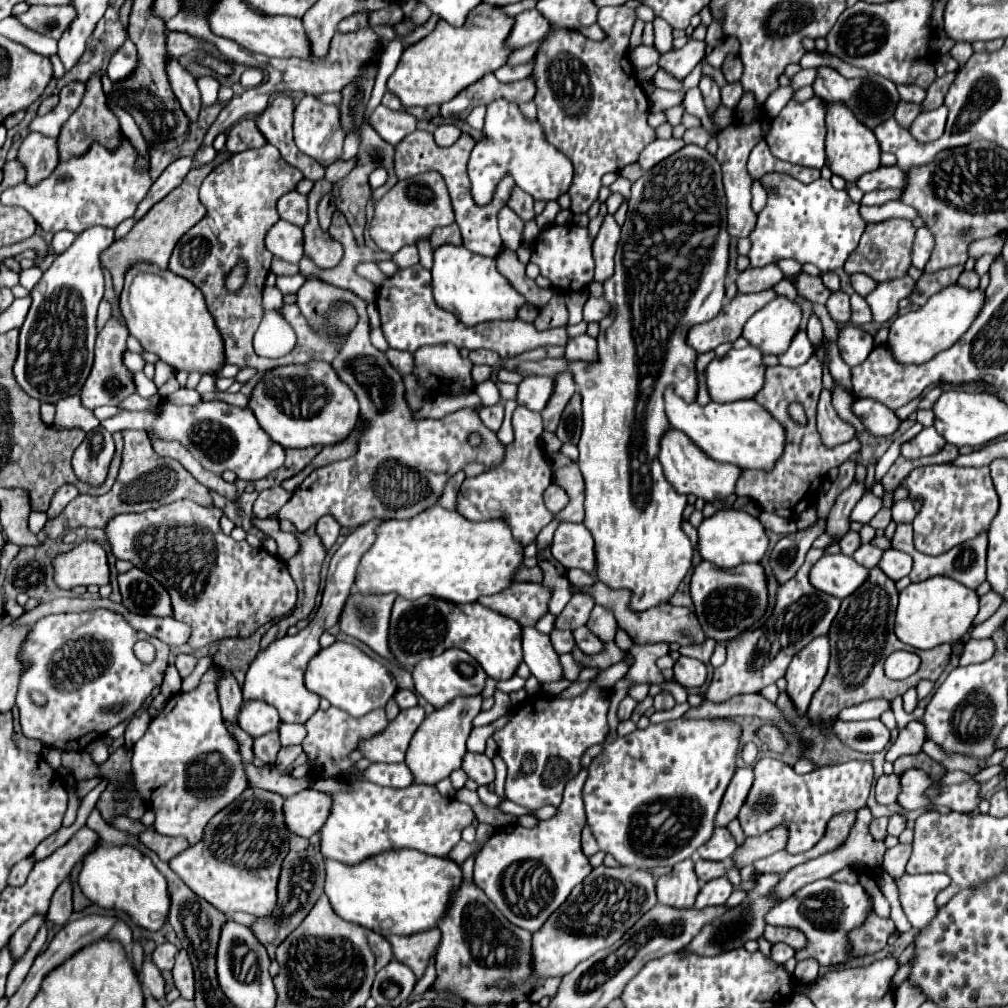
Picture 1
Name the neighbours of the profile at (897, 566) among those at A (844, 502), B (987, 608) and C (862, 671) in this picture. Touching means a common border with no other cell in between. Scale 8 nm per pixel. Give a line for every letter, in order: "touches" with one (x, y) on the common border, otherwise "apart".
A: apart
B: apart
C: touches (886, 574)

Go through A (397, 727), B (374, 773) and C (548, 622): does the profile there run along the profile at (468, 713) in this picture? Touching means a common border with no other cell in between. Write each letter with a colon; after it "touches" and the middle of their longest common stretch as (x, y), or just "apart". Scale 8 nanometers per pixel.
A: touches (412, 737)
B: touches (410, 771)
C: apart

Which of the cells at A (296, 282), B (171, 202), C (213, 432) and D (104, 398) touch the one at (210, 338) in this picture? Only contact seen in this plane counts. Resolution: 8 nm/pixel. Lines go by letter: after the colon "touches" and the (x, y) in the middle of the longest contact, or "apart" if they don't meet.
A: apart
B: touches (122, 289)
C: apart
D: touches (125, 324)

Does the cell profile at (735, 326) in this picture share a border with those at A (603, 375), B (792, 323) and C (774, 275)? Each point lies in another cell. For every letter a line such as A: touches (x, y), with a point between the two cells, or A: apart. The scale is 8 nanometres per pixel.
A: touches (700, 323)
B: touches (755, 312)
C: touches (756, 291)

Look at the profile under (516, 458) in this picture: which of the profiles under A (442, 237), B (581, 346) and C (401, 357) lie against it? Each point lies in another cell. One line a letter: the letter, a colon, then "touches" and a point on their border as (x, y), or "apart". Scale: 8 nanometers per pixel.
A: apart
B: apart
C: apart

